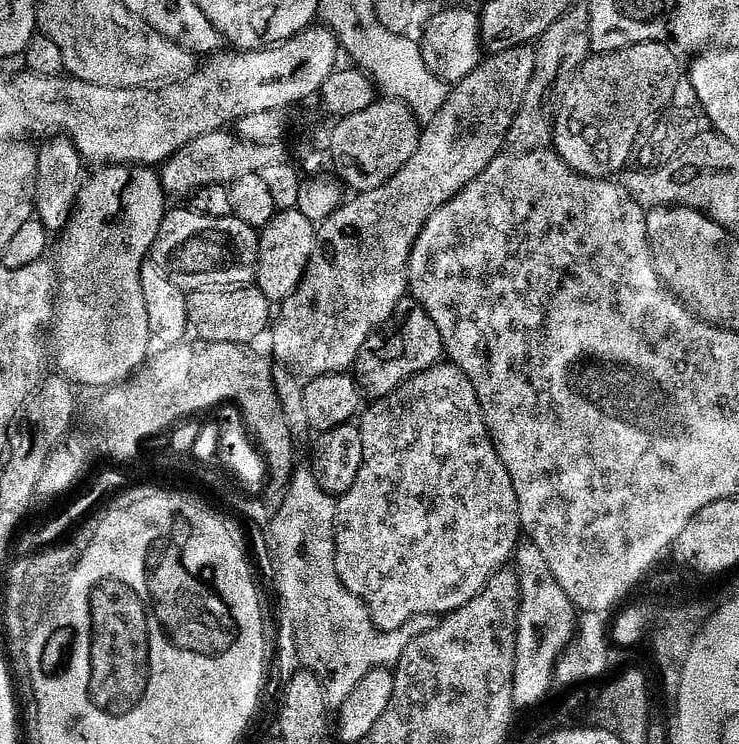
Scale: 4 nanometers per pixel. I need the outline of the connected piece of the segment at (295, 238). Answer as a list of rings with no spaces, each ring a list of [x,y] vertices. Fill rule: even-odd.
[[[304,210],[277,211],[276,216],[259,233],[260,261],[256,267],[255,283],[273,302],[283,302],[299,288],[310,258],[316,249],[317,225],[312,224]]]

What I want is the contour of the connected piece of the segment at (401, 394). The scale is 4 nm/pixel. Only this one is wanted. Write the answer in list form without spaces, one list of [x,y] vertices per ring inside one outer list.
[[[451,362],[436,364],[430,370],[409,378],[391,396],[381,399],[377,404],[380,405],[373,412],[365,411],[358,420],[362,434],[362,470],[358,470],[358,478],[352,489],[336,500],[336,569],[346,590],[364,601],[377,629],[384,634],[393,634],[415,616],[440,618],[469,604],[488,585],[488,581],[507,565],[504,563],[513,559],[522,540],[522,529],[514,482],[500,461],[500,455],[496,453],[496,445],[492,443],[492,435],[488,432],[488,423],[484,420],[478,394],[461,368]]]

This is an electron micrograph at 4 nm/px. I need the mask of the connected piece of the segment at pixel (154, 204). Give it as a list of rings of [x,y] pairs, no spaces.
[[[104,166],[97,176],[87,177],[86,188],[93,192],[100,200],[77,199],[76,207],[72,213],[72,219],[68,221],[68,227],[62,233],[64,241],[60,244],[60,264],[58,260],[58,272],[62,279],[58,284],[58,303],[54,309],[54,332],[56,328],[56,364],[61,373],[77,385],[85,384],[88,388],[100,388],[107,390],[125,380],[144,363],[149,355],[148,344],[153,343],[152,331],[150,330],[150,318],[146,312],[146,298],[144,297],[144,284],[140,280],[140,271],[145,260],[149,259],[153,251],[156,235],[160,232],[160,227],[166,215],[166,207],[160,200],[152,200],[155,196],[162,196],[164,182],[161,173],[152,166]]]

